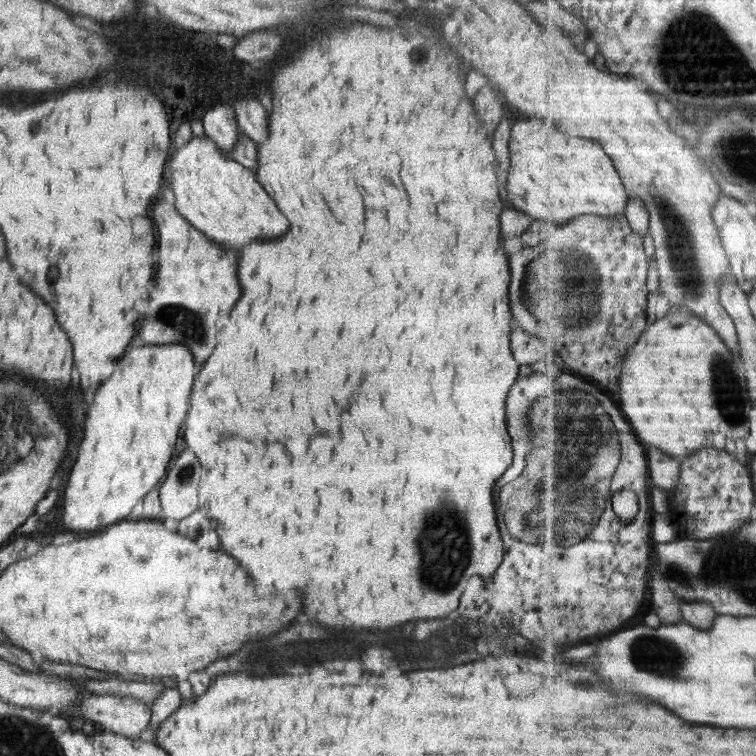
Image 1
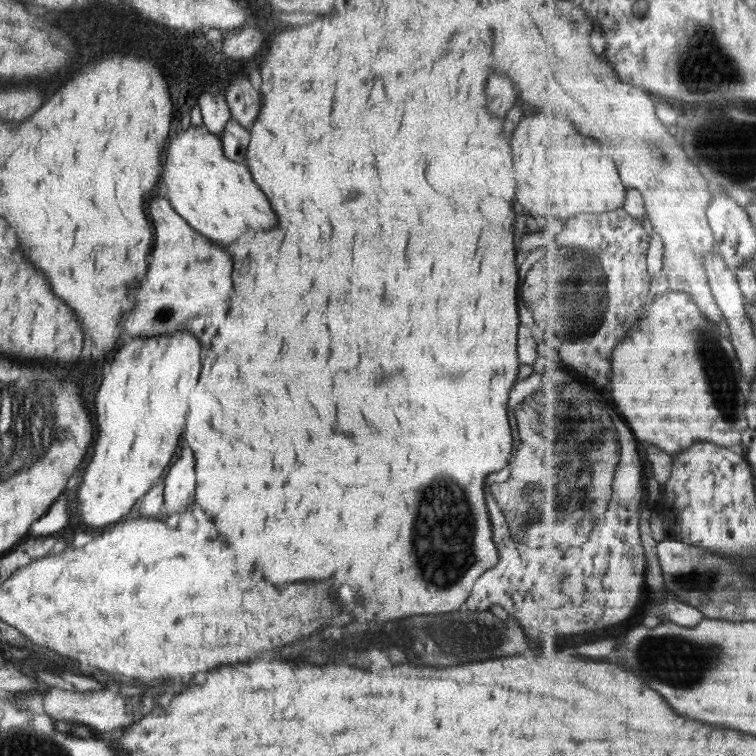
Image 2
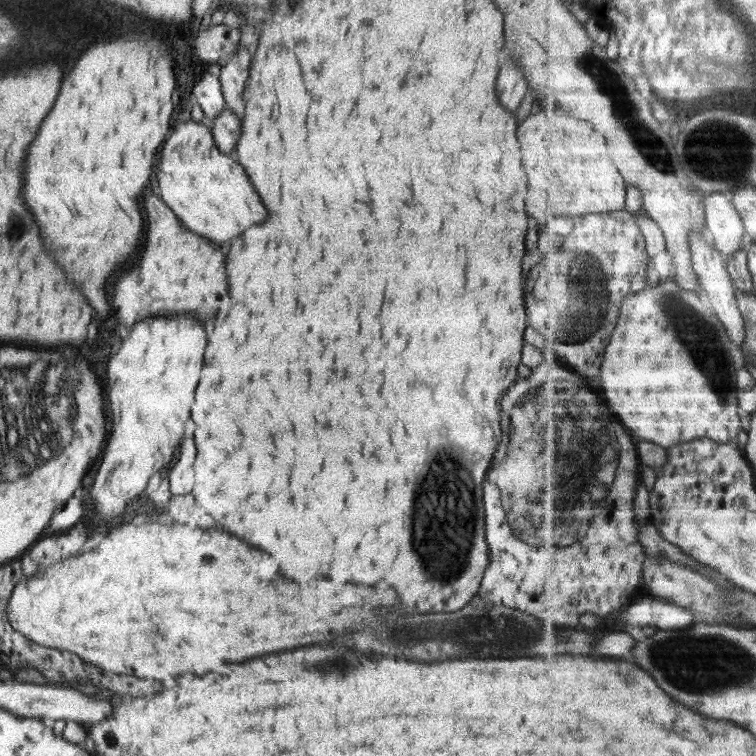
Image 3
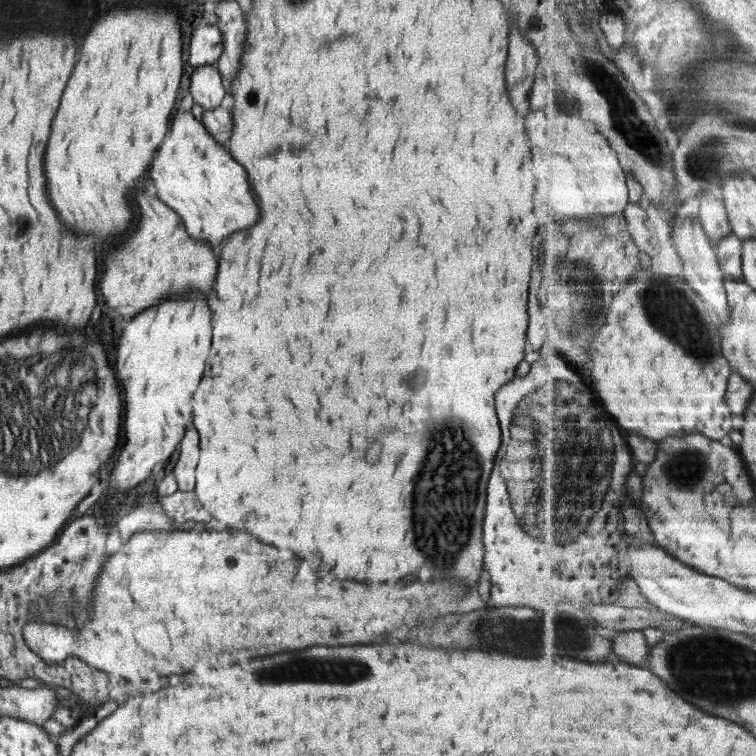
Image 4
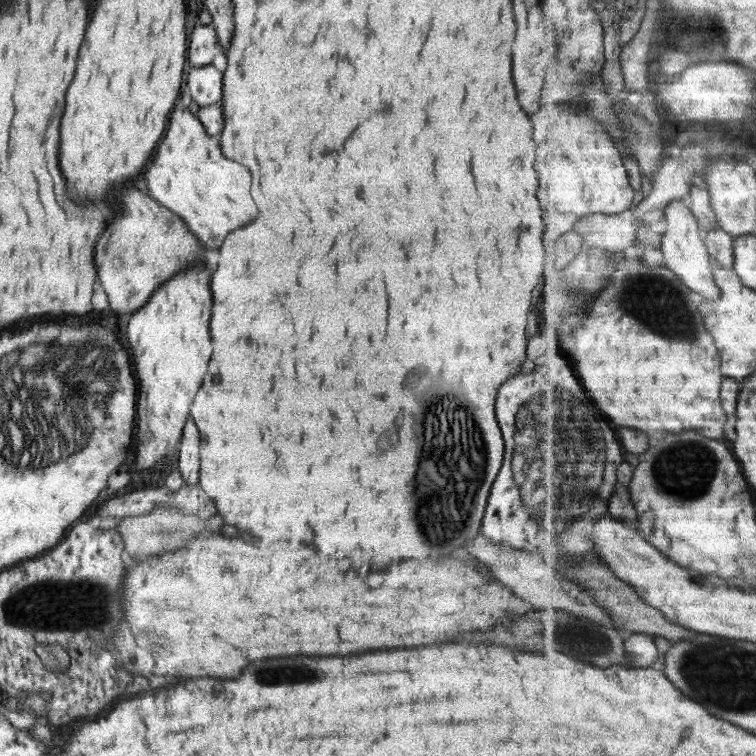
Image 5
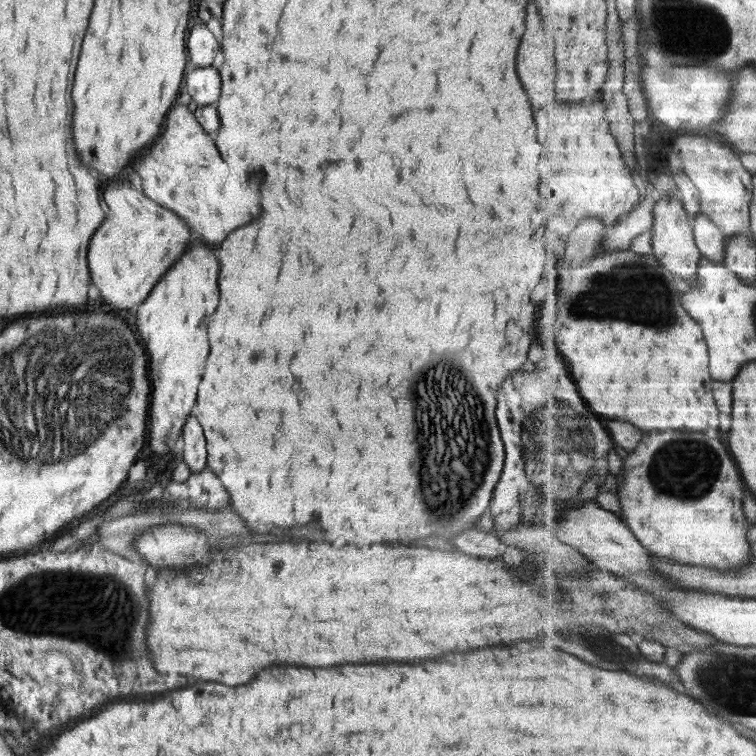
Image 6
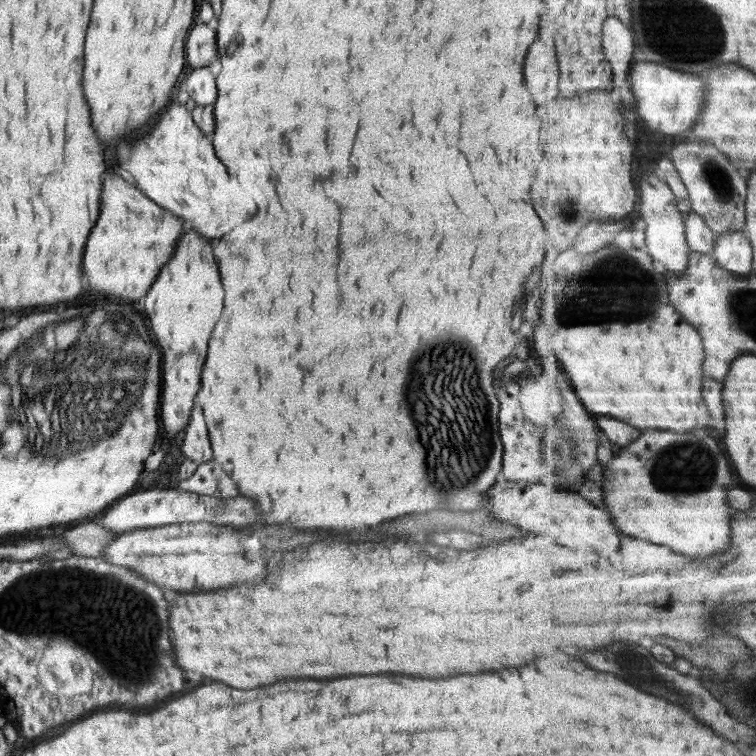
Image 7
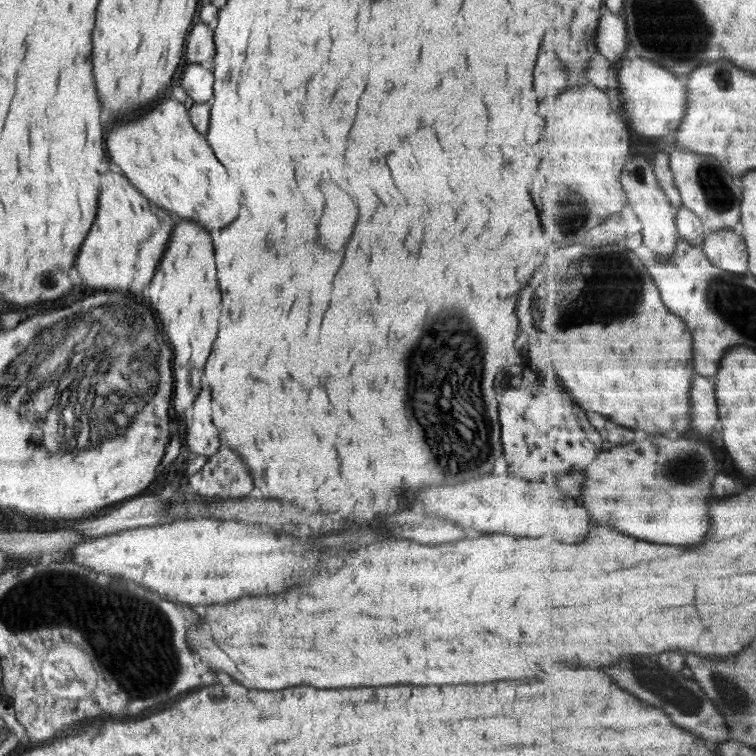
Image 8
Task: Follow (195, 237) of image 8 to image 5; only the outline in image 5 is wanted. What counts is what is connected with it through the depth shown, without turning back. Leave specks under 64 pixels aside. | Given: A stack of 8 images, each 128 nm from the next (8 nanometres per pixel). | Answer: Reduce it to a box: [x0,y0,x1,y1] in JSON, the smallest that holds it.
[124,268,212,472]

